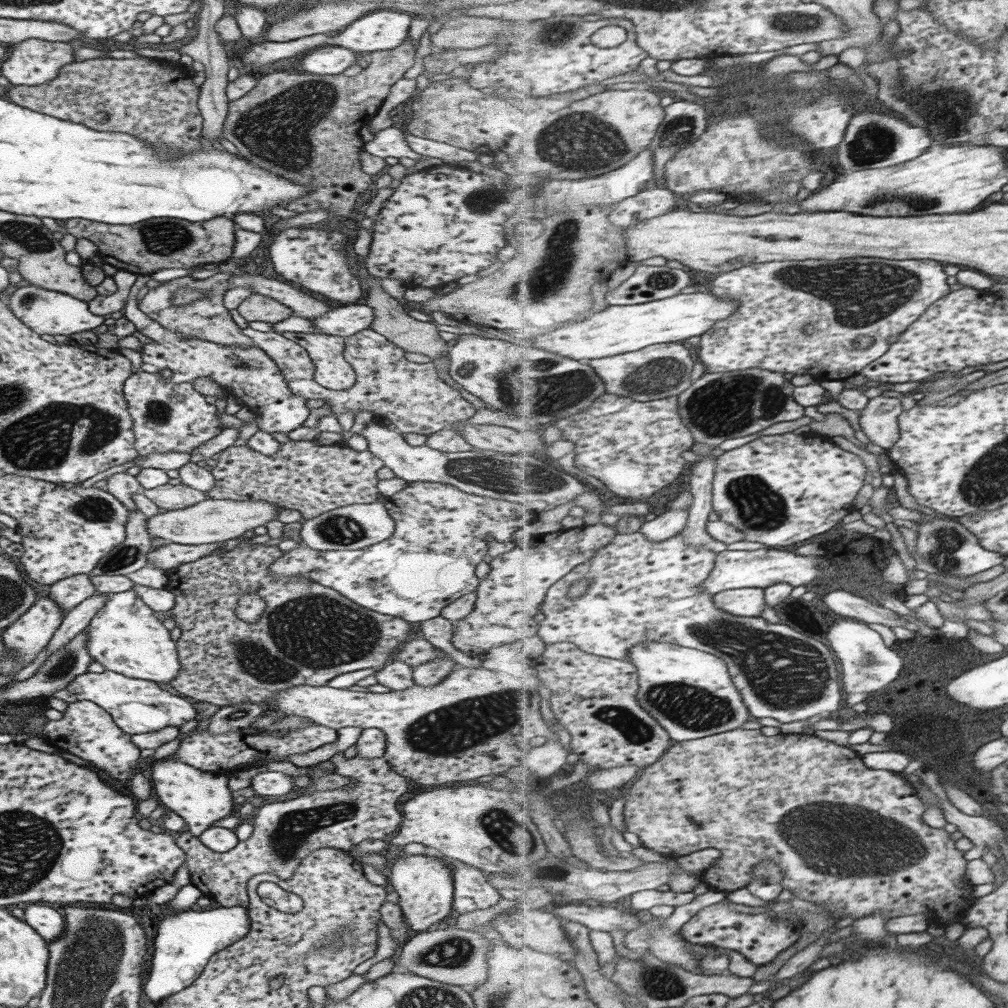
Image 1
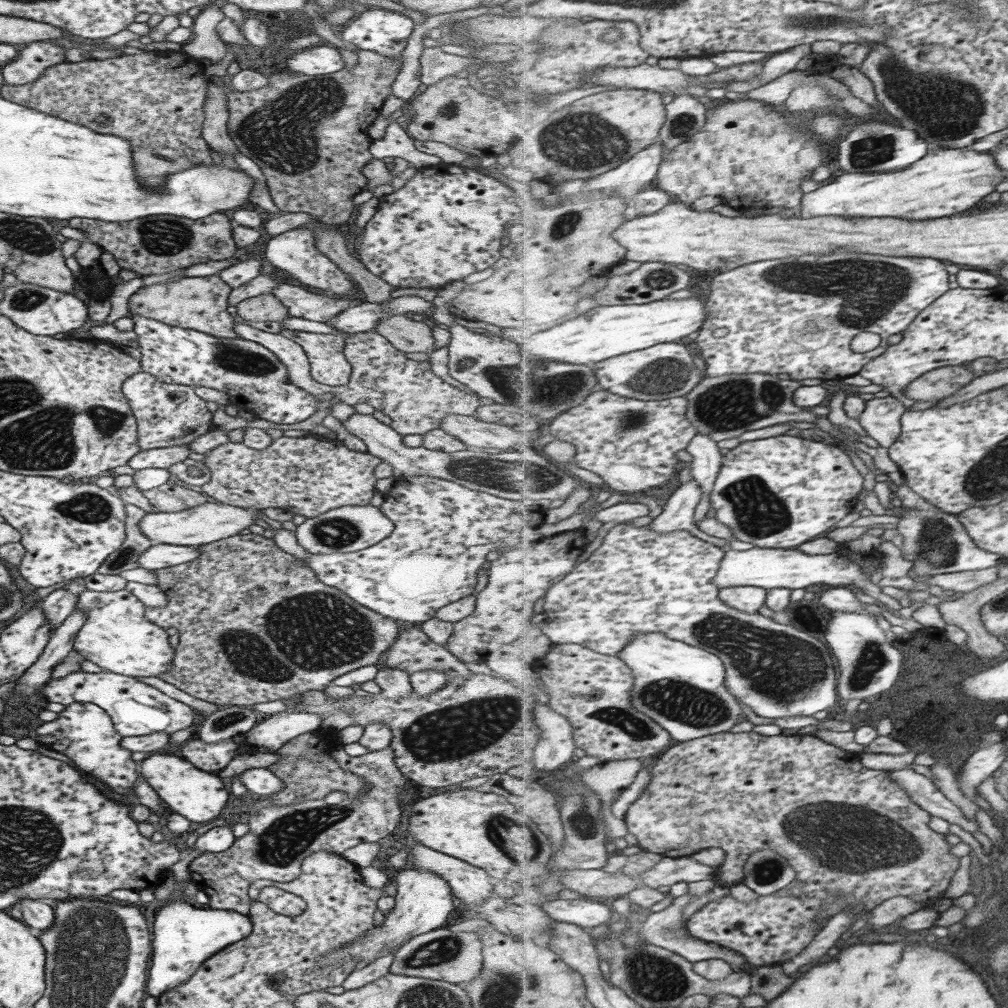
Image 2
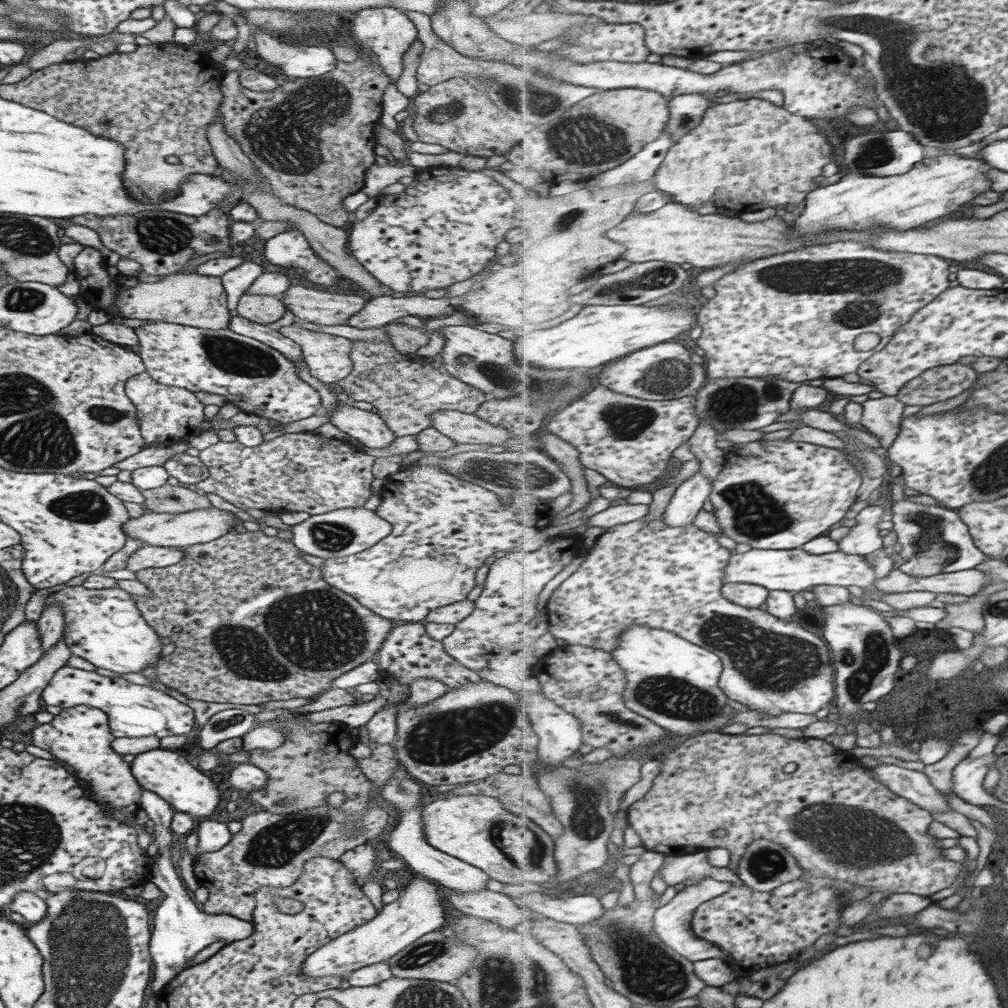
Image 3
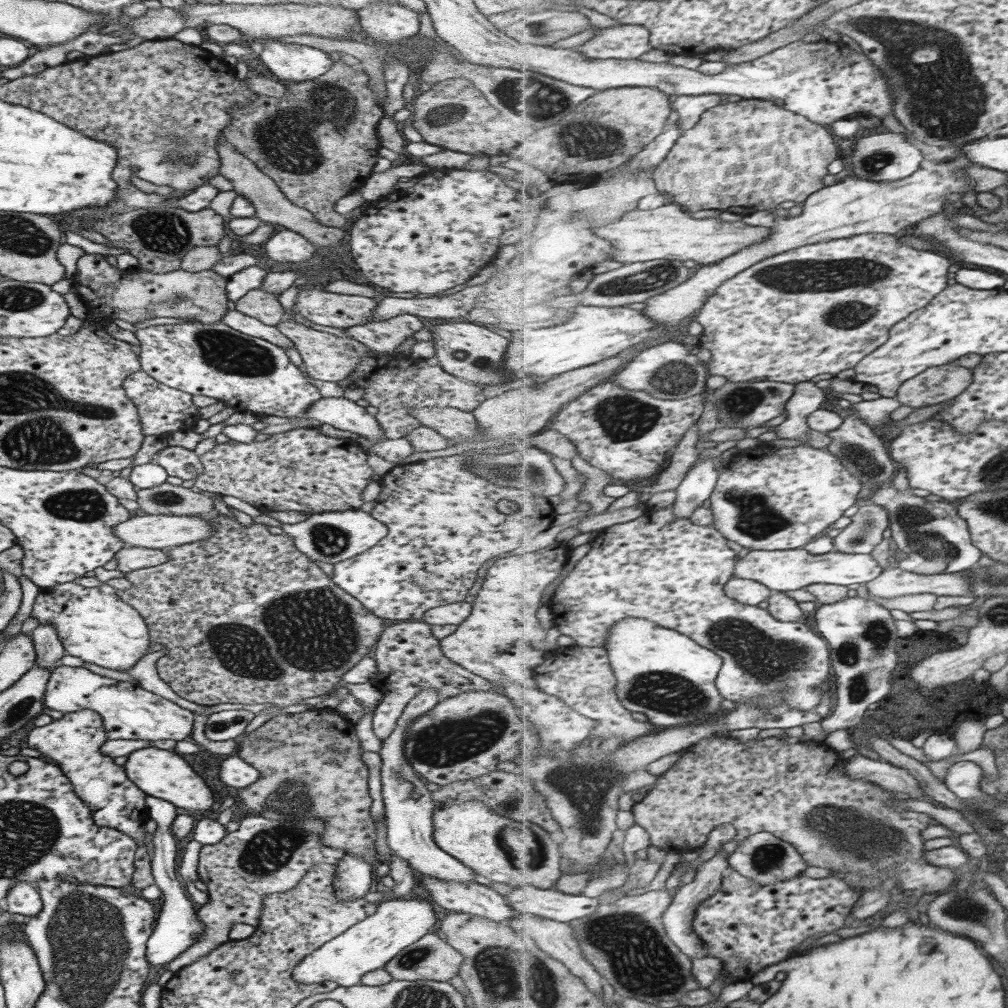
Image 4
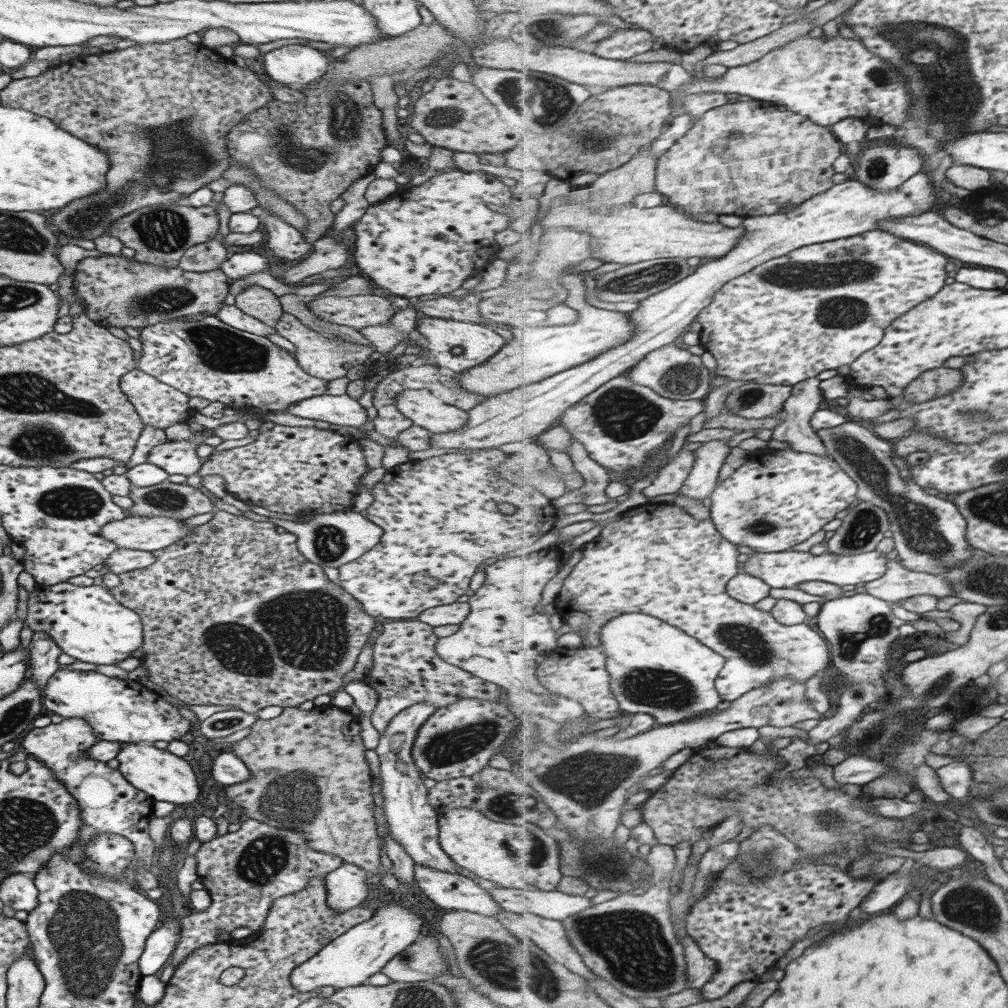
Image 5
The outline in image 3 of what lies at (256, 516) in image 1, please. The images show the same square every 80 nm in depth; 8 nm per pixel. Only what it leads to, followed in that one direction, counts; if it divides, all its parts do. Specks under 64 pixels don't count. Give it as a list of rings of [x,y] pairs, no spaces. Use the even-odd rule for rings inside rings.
[[[211,505],[209,508],[200,508],[179,514],[145,511],[141,516],[126,520],[122,524],[122,531],[126,537],[130,536],[135,540],[140,540],[145,545],[181,548],[203,544],[223,536],[229,529],[233,529],[235,524],[233,516],[229,511],[219,510]]]

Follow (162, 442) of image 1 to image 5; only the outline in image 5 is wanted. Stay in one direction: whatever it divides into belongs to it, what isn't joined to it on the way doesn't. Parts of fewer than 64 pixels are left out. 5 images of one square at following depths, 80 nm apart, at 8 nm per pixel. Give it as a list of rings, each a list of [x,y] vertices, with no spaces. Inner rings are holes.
[[[133,369],[127,371],[119,379],[119,388],[133,405],[135,413],[139,416],[143,426],[151,426],[154,429],[165,430],[176,423],[187,423],[190,416],[195,414],[195,410],[187,406],[188,396],[171,388],[171,386],[159,382],[150,374],[145,374],[142,370]]]

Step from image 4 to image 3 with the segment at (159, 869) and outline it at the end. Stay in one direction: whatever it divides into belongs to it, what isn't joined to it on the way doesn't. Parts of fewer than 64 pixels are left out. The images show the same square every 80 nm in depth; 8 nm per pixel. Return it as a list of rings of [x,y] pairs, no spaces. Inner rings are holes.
[[[141,789],[139,806],[148,814],[148,819],[155,823],[151,838],[157,844],[157,851],[152,858],[150,866],[150,882],[161,891],[165,898],[153,916],[153,929],[150,932],[148,951],[151,962],[153,962],[153,979],[151,992],[155,994],[169,979],[175,978],[179,971],[191,966],[192,956],[197,954],[205,945],[216,940],[224,942],[224,945],[243,940],[252,933],[252,922],[239,920],[228,914],[205,914],[201,912],[198,905],[188,896],[187,888],[177,876],[173,862],[171,862],[171,818],[175,810],[164,802],[159,796]]]

